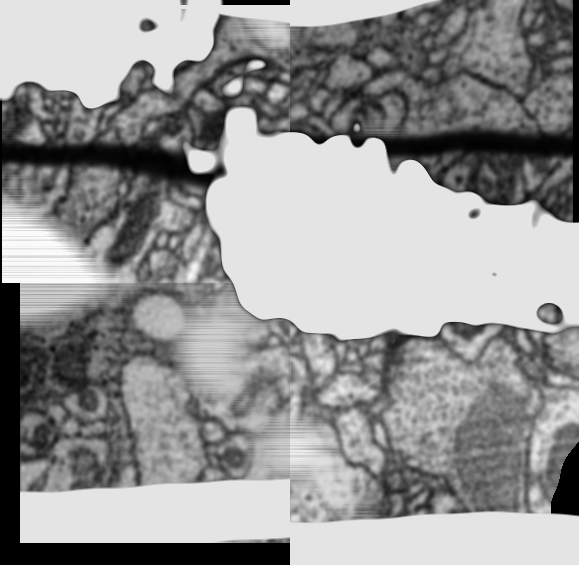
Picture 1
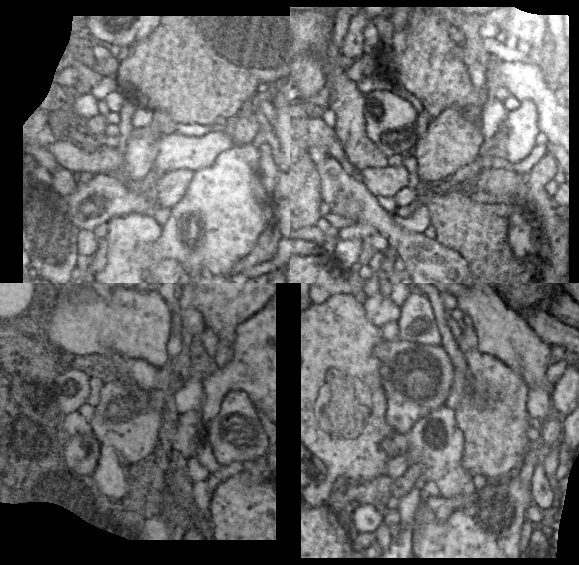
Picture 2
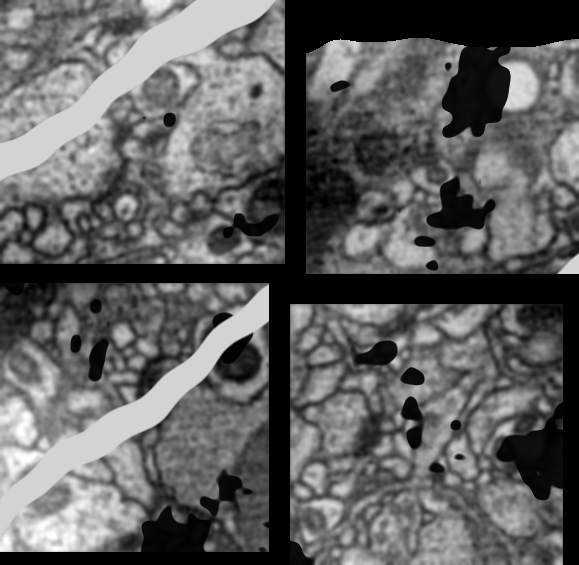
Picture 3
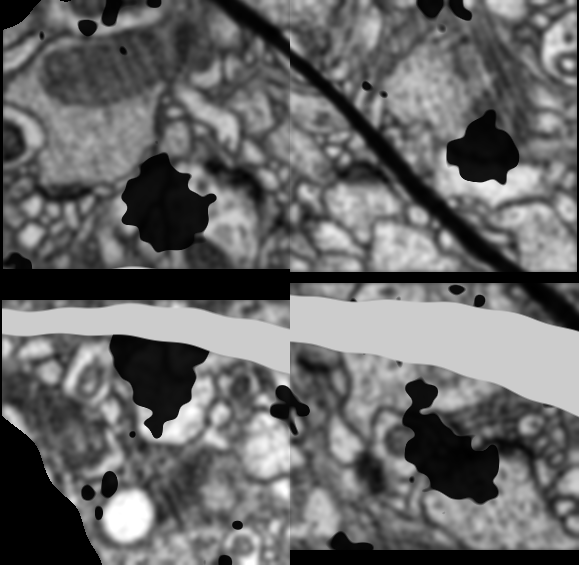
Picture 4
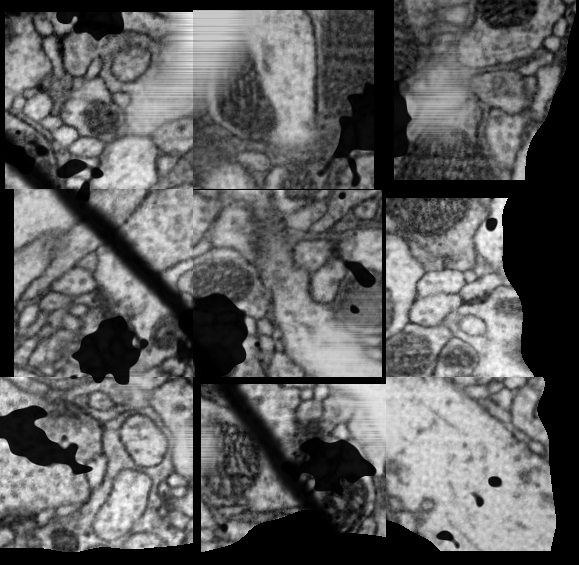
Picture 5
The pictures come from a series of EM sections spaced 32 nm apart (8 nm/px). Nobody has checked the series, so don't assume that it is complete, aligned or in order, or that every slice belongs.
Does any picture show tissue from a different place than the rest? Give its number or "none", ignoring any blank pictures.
5

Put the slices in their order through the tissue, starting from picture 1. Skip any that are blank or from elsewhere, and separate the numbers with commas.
1, 2, 3, 4

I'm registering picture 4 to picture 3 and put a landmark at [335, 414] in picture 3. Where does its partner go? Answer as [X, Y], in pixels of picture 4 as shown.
[355, 212]

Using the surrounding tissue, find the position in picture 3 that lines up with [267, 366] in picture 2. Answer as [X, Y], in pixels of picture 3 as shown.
[231, 95]

